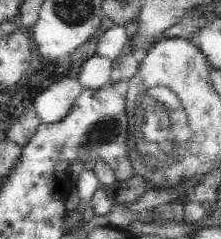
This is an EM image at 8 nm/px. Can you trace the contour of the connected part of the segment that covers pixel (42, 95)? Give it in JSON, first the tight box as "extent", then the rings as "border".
{"extent":[32,78,82,124],"border":[[[60,78],[37,92],[32,102],[34,112],[44,124],[54,124],[68,115],[82,89],[77,78]]]}

